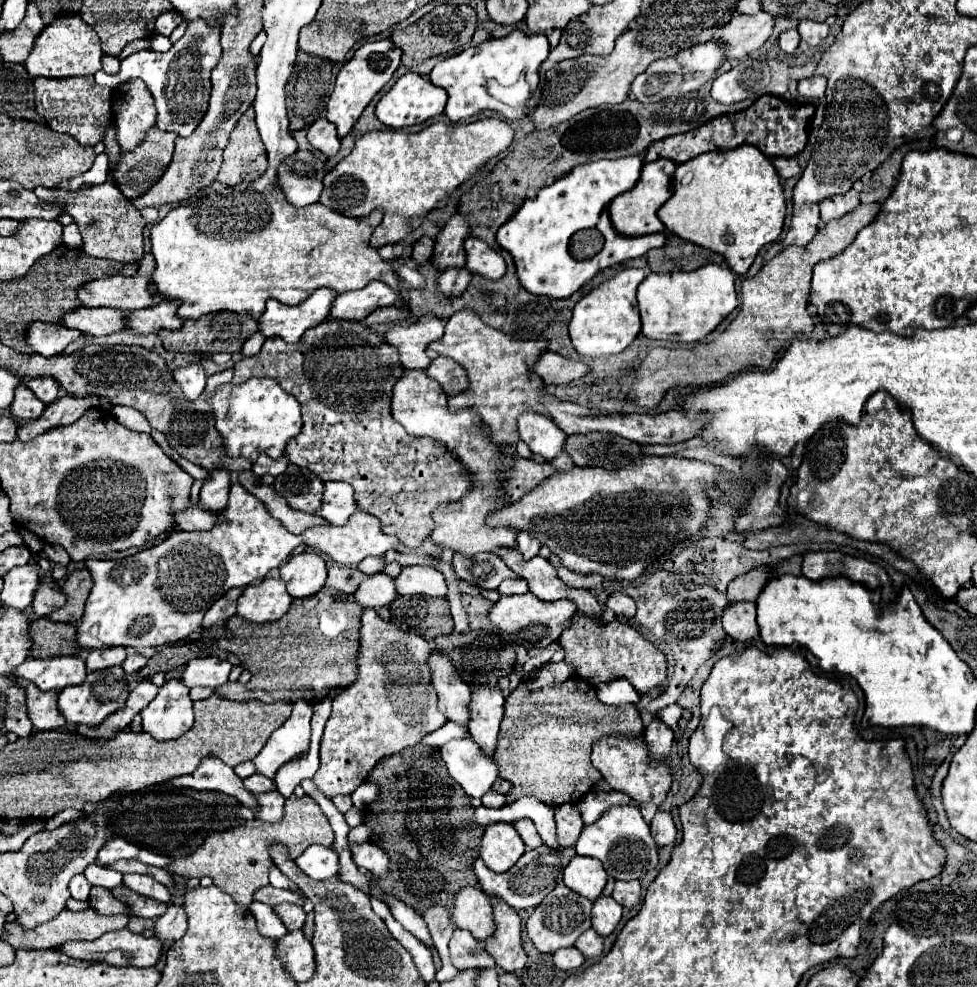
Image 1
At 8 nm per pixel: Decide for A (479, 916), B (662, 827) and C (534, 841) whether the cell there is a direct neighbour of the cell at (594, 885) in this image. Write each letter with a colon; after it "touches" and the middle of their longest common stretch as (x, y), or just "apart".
A: apart
B: apart
C: apart

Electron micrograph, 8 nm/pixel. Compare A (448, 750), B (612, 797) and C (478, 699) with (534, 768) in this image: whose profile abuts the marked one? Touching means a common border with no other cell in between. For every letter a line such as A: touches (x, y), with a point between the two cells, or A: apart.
A: touches (497, 767)
B: touches (583, 796)
C: touches (499, 728)

